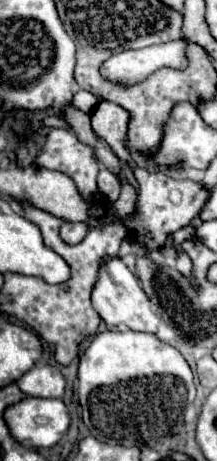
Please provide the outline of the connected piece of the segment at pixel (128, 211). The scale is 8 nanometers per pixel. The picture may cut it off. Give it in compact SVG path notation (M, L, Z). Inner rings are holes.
M123 183L119 199L113 203L113 215L115 215L115 219L125 221L129 215L133 215L135 213L135 199L137 199L135 189L129 183Z

